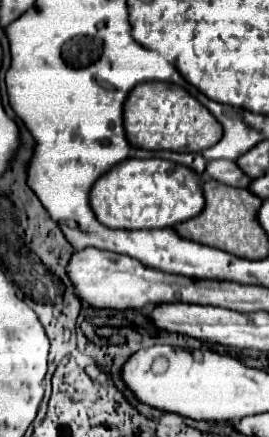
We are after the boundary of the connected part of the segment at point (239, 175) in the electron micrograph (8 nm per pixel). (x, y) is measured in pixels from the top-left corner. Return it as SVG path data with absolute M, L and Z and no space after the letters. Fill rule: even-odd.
M217 159L217 161L209 161L205 173L221 183L227 183L231 187L249 187L249 183L253 181L249 175L245 175L235 161L229 159Z

